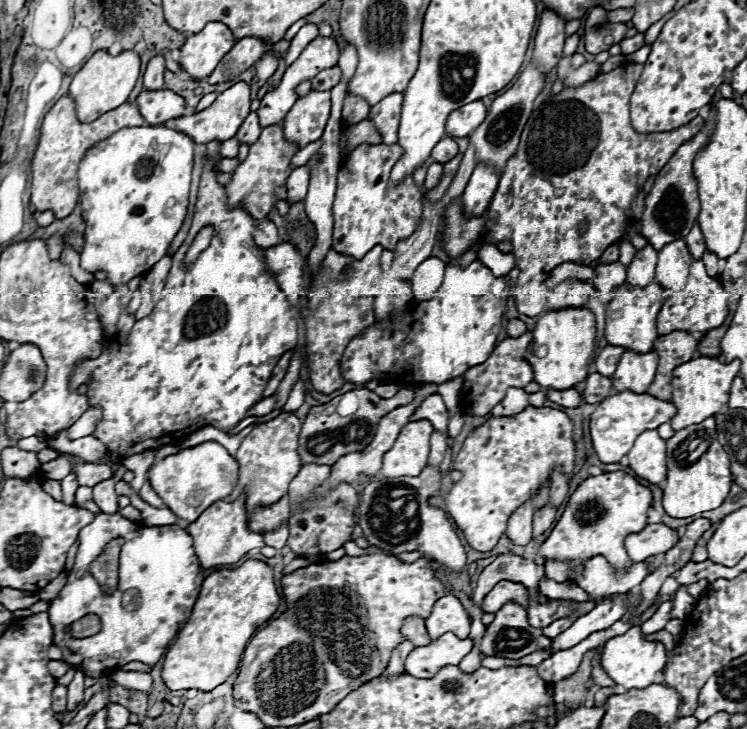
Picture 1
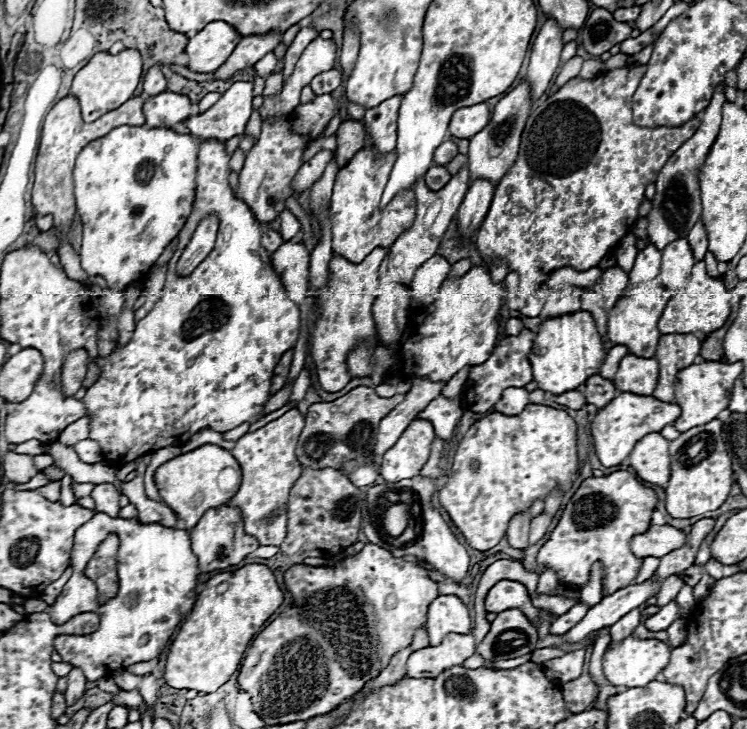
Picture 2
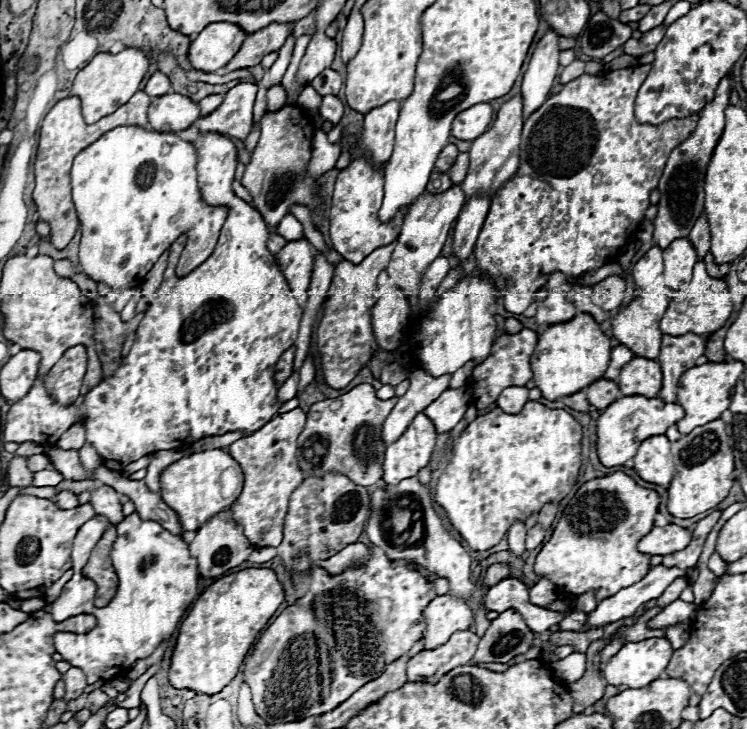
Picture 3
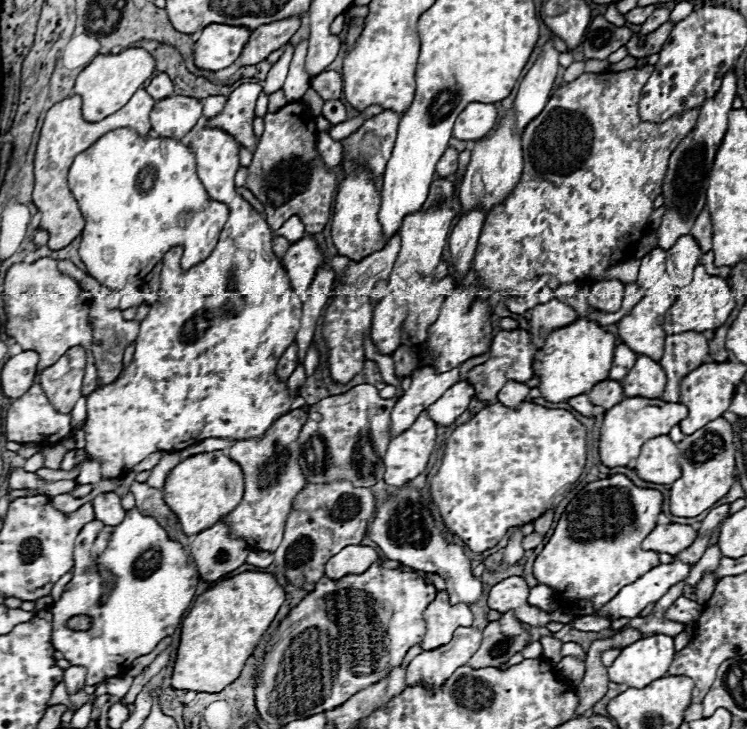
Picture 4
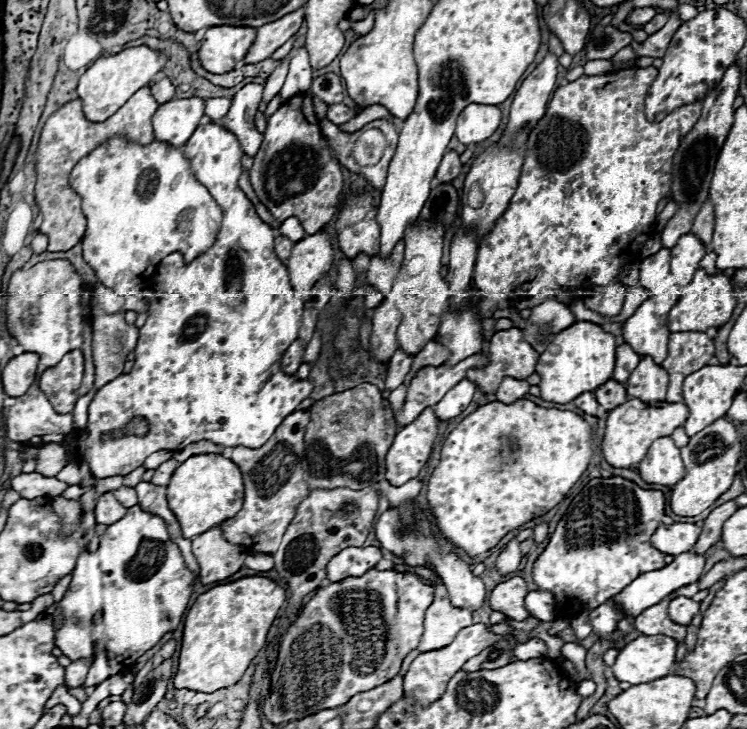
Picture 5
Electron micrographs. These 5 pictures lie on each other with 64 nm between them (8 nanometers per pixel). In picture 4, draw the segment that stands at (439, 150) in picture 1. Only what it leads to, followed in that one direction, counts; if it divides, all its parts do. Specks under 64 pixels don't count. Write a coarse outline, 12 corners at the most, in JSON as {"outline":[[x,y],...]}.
{"outline":[[448,148],[436,164],[438,178],[450,178],[458,170],[458,150]]}

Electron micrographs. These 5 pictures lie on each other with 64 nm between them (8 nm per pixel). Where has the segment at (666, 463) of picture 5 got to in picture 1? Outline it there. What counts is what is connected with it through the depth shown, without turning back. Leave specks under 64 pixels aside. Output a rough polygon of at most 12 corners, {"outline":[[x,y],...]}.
{"outline":[[642,432],[628,466],[644,480],[666,478],[666,440]]}

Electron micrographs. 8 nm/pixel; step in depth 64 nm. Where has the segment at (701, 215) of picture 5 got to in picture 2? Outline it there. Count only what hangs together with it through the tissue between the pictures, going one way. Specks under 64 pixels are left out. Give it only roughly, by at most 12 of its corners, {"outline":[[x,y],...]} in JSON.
{"outline":[[696,222],[686,238],[694,258],[704,260],[708,234],[704,224]]}

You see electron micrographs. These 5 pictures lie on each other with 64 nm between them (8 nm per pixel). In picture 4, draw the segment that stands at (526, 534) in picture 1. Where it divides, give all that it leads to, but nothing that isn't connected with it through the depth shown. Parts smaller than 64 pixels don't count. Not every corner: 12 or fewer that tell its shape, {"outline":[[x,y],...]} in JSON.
{"outline":[[516,528],[504,548],[502,566],[516,566],[522,556],[522,532]]}

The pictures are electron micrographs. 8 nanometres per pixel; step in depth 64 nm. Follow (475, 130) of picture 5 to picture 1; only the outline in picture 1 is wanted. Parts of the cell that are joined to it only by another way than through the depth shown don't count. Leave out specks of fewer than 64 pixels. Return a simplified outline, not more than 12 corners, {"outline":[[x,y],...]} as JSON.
{"outline":[[482,100],[464,104],[448,116],[446,134],[470,136],[484,122]]}

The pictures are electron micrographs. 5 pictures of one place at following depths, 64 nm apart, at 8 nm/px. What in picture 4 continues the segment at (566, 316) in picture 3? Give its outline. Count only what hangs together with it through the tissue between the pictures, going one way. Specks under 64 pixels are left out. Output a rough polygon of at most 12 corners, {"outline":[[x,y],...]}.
{"outline":[[556,300],[532,308],[532,342],[542,348],[552,330],[578,318]]}

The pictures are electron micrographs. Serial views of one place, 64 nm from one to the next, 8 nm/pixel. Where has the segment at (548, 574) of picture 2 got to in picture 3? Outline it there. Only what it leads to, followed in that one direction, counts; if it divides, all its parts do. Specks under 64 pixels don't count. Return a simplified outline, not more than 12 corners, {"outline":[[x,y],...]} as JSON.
{"outline":[[542,578],[530,588],[530,602],[548,608],[559,598],[558,587]]}

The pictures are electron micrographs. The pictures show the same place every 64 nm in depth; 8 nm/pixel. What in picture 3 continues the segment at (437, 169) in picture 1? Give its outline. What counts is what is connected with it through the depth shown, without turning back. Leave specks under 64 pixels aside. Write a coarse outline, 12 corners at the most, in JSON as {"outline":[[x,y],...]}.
{"outline":[[432,172],[426,190],[442,194],[452,186],[444,172]]}

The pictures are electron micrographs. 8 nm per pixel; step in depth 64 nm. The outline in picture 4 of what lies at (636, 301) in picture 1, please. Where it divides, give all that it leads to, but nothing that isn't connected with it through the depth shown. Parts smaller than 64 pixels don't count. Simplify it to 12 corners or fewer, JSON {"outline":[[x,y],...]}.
{"outline":[[652,286],[618,322],[636,354],[662,358],[660,322],[678,288]]}

